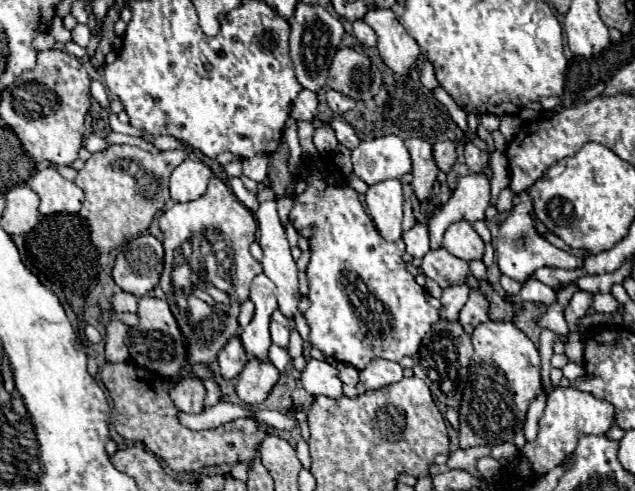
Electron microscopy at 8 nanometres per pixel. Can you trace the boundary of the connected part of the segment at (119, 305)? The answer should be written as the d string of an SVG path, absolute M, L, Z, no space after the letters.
M120 291L120 293L114 293L112 299L110 299L110 305L112 305L112 311L116 313L124 313L124 311L134 311L136 313L136 303L138 303L138 297L134 297L132 293L126 293L126 291Z

